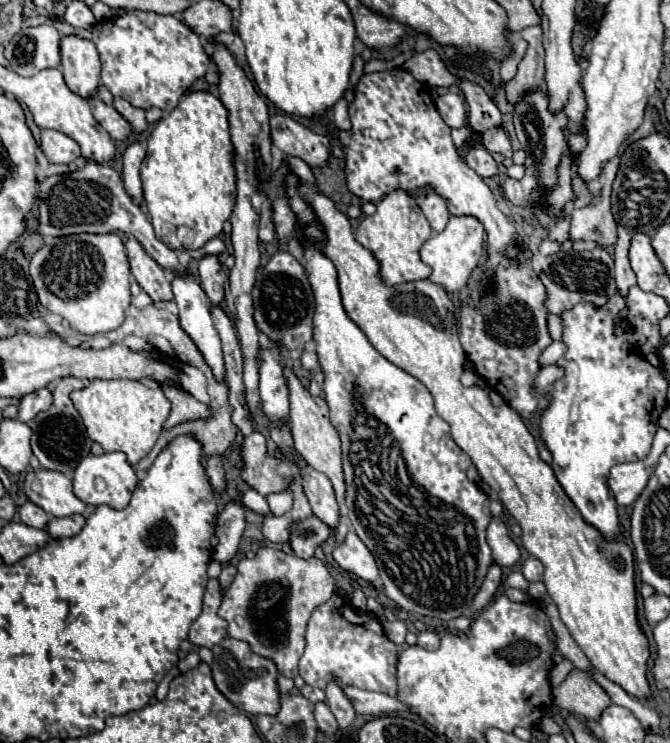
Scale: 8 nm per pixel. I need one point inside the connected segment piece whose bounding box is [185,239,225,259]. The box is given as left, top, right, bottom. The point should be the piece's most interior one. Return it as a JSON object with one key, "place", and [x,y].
{"place":[215,246]}

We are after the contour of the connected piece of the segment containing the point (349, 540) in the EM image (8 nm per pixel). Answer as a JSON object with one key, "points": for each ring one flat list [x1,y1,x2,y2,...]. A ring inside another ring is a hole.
{"points":[[349,531,345,541,333,549,333,559,339,563,341,569,357,575,363,581,371,583,379,575,371,551,363,545,355,531]]}

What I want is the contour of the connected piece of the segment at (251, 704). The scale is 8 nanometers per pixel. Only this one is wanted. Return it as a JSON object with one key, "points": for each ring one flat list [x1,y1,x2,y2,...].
{"points":[[223,639,219,645,213,647,215,661,211,665,215,687,241,711,251,715,277,715,281,709,281,693,277,687,279,671,273,659,265,659,253,651,245,641,237,639]]}

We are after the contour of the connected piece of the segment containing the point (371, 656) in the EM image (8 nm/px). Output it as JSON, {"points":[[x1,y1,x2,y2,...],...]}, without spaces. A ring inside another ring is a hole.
{"points":[[333,595,327,603,319,605,307,625,307,645,299,661,299,675,307,685,325,689,335,677,339,687,355,685,369,691,395,695,395,663,397,647,387,639,379,621,367,613,357,613,341,595]]}

